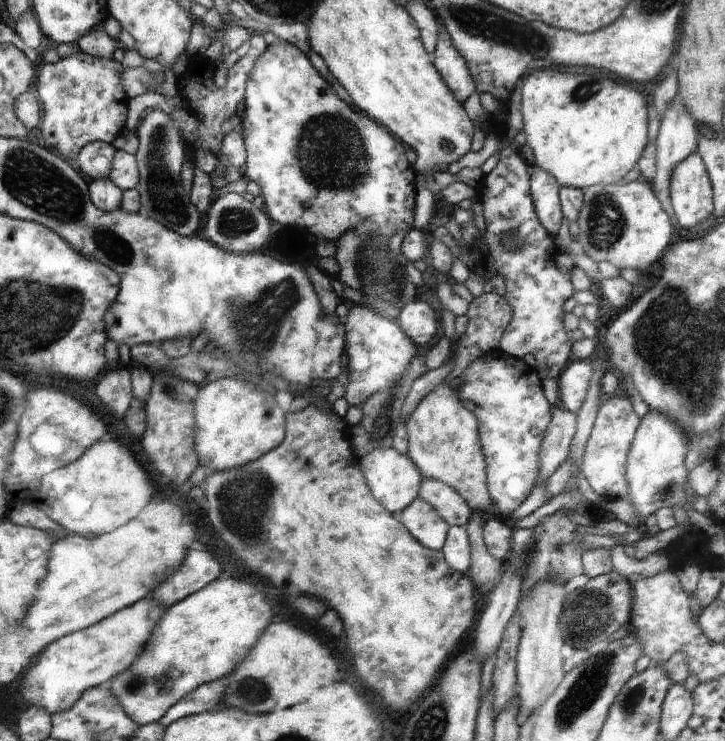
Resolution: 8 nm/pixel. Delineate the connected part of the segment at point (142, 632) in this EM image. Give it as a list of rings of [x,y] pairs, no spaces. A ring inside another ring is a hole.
[[[148,596],[133,606],[46,646],[18,680],[22,698],[29,705],[48,711],[51,716],[69,710],[85,695],[86,690],[105,686],[137,660],[165,608]]]

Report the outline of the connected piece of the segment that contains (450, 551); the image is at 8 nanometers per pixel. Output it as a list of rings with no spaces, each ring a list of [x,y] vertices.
[[[455,526],[447,531],[444,547],[441,549],[445,562],[452,571],[459,574],[468,573],[471,559],[466,526]]]

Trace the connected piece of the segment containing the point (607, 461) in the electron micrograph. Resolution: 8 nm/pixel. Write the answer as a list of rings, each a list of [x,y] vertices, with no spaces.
[[[613,396],[603,399],[587,441],[580,469],[598,496],[603,498],[624,498],[627,496],[625,480],[627,455],[640,422],[641,420],[635,414],[630,400]]]

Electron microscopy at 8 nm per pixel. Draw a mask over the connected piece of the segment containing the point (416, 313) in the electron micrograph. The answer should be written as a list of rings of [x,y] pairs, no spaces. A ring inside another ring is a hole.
[[[416,297],[402,308],[396,323],[416,346],[421,347],[436,334],[436,320],[437,317],[431,306]]]

